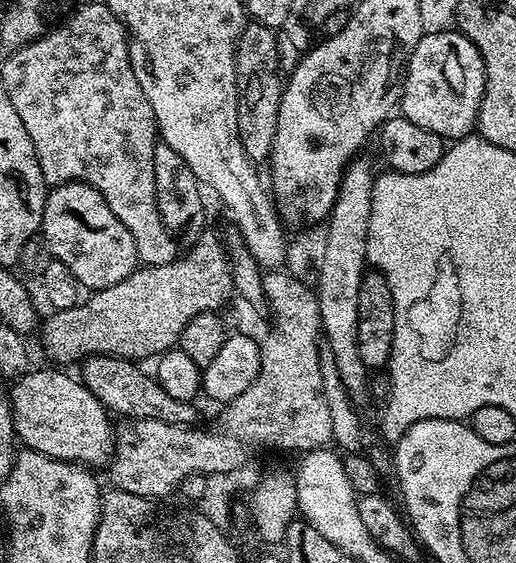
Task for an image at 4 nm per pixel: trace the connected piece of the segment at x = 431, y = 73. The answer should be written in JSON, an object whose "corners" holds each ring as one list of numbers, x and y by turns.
{"corners":[[455,28,425,32,408,57,408,65,402,75,402,89,398,94,398,110,410,124,426,128,445,140,469,137,476,130,476,117,484,95,484,61,478,48,467,36]]}

